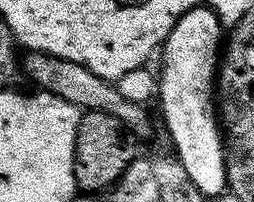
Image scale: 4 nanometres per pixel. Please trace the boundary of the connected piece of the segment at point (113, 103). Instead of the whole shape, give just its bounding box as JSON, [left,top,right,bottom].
[22,51,152,139]

